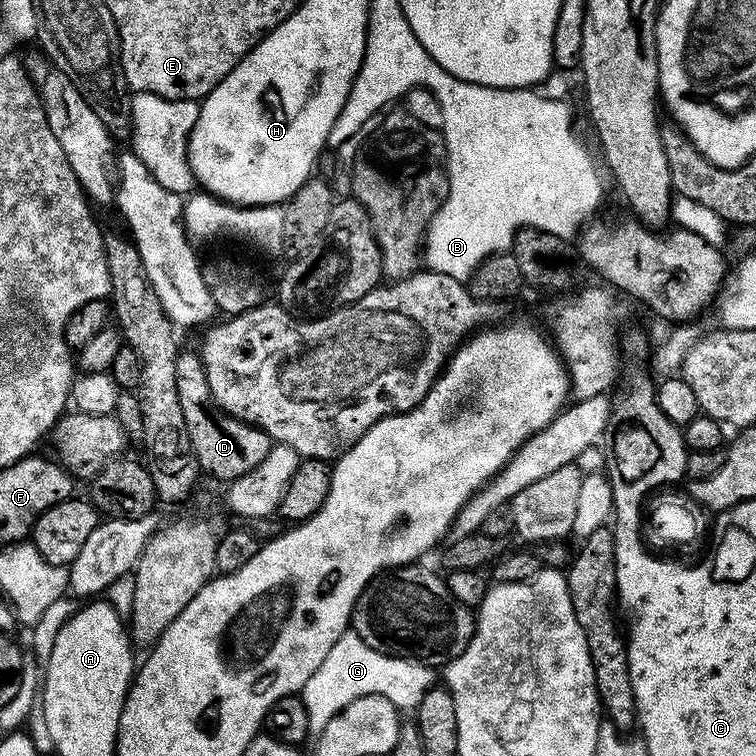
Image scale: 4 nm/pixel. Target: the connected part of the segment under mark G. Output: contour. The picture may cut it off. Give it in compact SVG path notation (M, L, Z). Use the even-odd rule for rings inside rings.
M351 630L344 632L334 646L330 646L330 654L310 674L310 682L306 682L304 691L304 705L308 715L309 733L318 734L350 702L363 696L378 694L386 698L398 710L415 710L418 702L422 702L422 694L434 686L432 680L433 669L418 660L405 660L402 656L387 656L362 642L358 634Z

